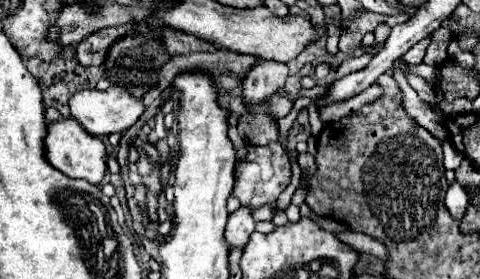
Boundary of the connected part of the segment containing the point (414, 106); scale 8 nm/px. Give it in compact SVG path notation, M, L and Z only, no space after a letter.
M395 69L393 77L403 90L403 106L407 110L407 114L413 116L417 120L417 124L427 128L433 136L437 136L439 140L445 140L447 138L447 128L443 126L443 120L431 110L431 104L423 102L417 96L417 92L409 86L406 76L400 69Z

